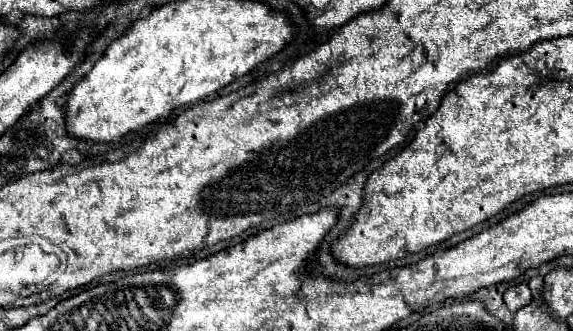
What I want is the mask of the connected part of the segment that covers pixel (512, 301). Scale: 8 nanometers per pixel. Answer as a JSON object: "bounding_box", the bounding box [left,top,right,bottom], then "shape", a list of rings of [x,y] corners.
{"bounding_box":[504,283,532,313],"shape":[[[526,283],[508,287],[508,291],[504,293],[504,303],[506,303],[506,307],[508,307],[512,313],[516,313],[518,309],[526,307],[530,301],[532,301],[532,293],[530,293],[530,289],[528,289]]]}

